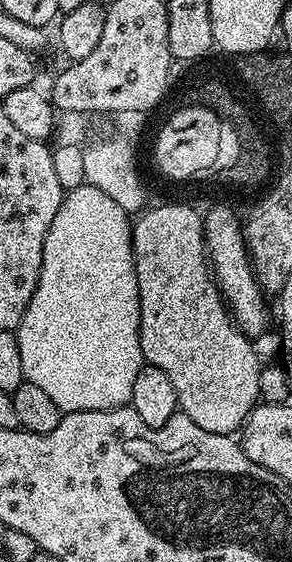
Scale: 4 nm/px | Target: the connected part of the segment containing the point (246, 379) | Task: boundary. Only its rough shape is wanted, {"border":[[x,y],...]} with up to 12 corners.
{"border":[[203,217],[131,227],[139,342],[179,409],[235,435],[261,360],[215,283]]}

